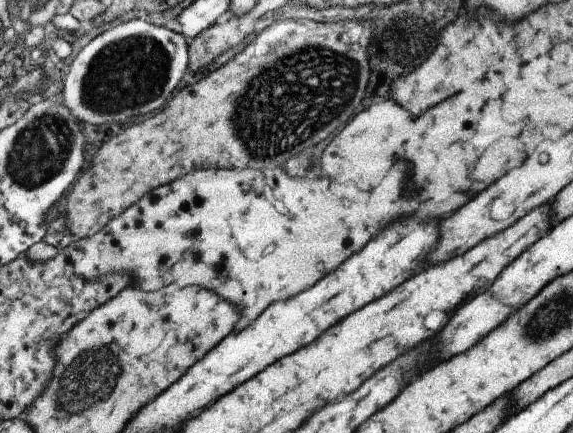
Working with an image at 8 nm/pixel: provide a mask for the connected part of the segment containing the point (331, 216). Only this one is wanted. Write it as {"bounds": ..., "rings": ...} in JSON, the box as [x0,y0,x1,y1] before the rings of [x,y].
{"bounds":[66,161,474,331],"rings":[[[400,161],[390,173],[370,191],[364,191],[354,182],[340,182],[326,176],[321,178],[291,178],[283,169],[246,168],[193,170],[184,177],[158,186],[134,203],[124,213],[112,219],[92,237],[75,239],[66,249],[66,257],[74,267],[74,275],[94,281],[112,271],[130,273],[133,284],[143,291],[159,291],[172,283],[180,288],[201,286],[218,293],[222,299],[238,305],[240,319],[234,331],[242,331],[264,309],[276,301],[285,301],[317,283],[326,273],[340,267],[350,255],[374,239],[384,227],[414,215],[418,221],[443,220],[472,200],[474,193],[453,192],[440,203],[418,203],[404,199],[406,165]]]}

